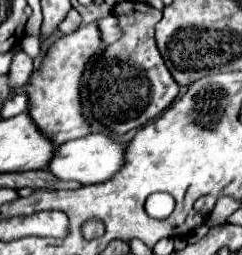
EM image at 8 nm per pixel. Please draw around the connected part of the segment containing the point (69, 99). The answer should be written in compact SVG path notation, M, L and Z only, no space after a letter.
M96 23L84 25L76 33L64 35L58 41L54 41L48 47L40 67L28 79L28 85L26 85L26 95L30 101L28 115L54 145L60 145L90 133L90 125L80 113L80 75L86 67L86 61L100 49L102 49L102 41L100 41L100 31L96 29Z

